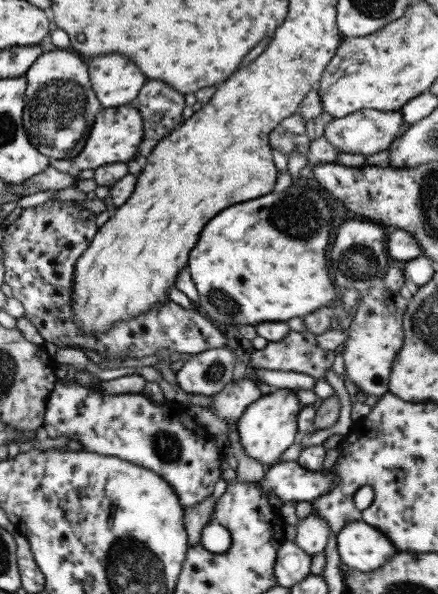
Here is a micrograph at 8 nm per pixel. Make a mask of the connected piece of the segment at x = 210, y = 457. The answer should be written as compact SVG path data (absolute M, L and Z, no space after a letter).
M78 383L56 384L49 394L42 429L49 438L61 436L78 441L85 452L115 456L157 473L176 491L180 504L187 510L213 493L213 488L222 477L221 463L225 453L215 445L214 436L209 435L191 414L185 405L167 401L153 403L143 393L105 395L99 388L88 388Z

